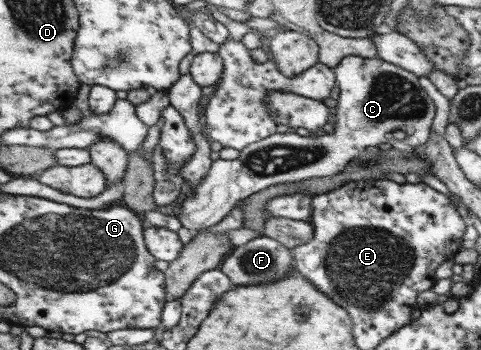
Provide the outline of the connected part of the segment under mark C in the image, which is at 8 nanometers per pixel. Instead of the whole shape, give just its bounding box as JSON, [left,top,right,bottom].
[177,55,436,233]

